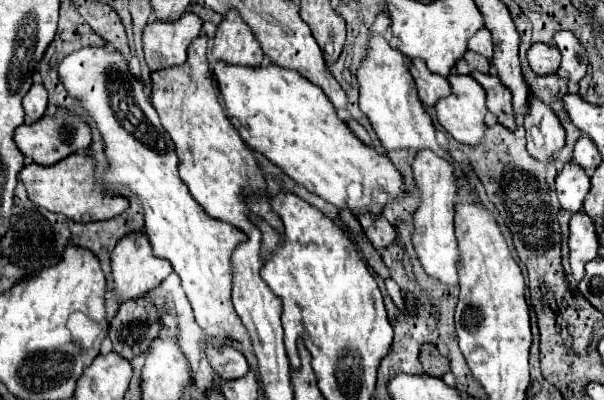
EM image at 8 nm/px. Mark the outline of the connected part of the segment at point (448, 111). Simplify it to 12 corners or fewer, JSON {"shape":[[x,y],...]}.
{"shape":[[450,74],[452,92],[434,106],[454,140],[476,146],[488,112],[472,76]]}

